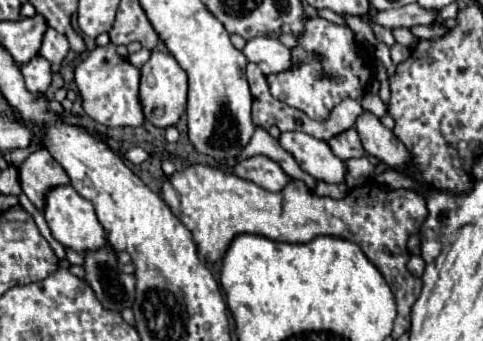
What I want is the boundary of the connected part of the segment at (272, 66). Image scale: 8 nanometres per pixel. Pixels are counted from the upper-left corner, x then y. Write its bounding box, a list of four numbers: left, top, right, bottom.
[243,37,291,75]

